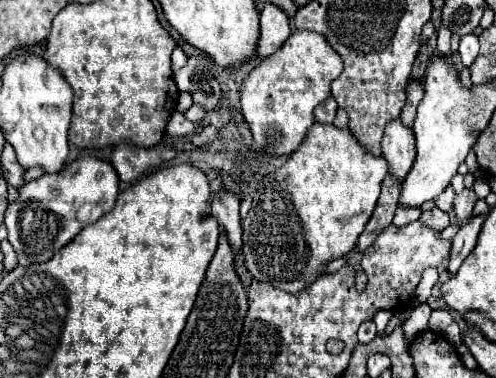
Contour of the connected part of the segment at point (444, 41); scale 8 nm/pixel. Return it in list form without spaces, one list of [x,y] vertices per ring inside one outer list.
[[[441,24],[438,30],[436,49],[439,55],[445,56],[451,54],[450,47],[451,36],[452,36],[451,31],[445,25]]]

